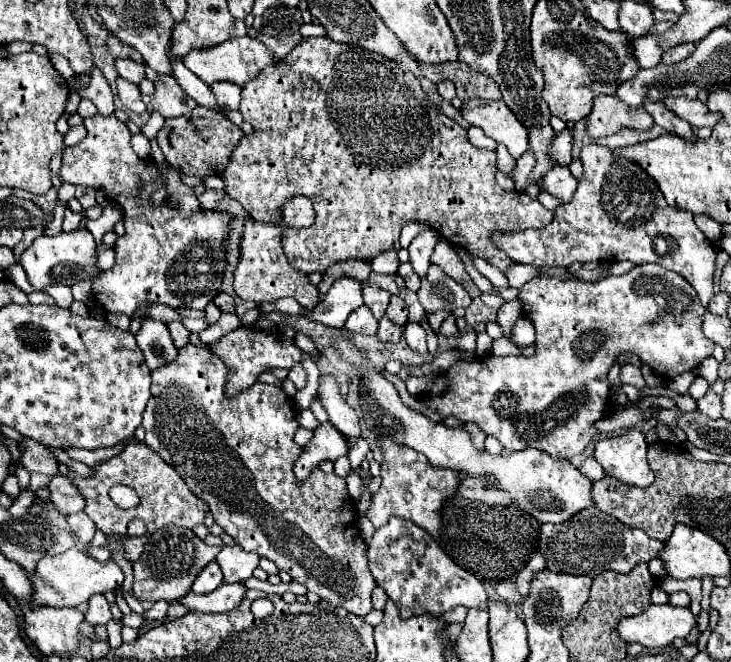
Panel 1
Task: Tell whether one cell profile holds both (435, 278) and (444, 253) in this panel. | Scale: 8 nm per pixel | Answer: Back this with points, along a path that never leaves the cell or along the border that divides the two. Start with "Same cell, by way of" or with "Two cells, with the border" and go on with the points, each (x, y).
Two cells, with the border (433, 264), (439, 265), (448, 277), (452, 277), (454, 281), (463, 285), (473, 299)

